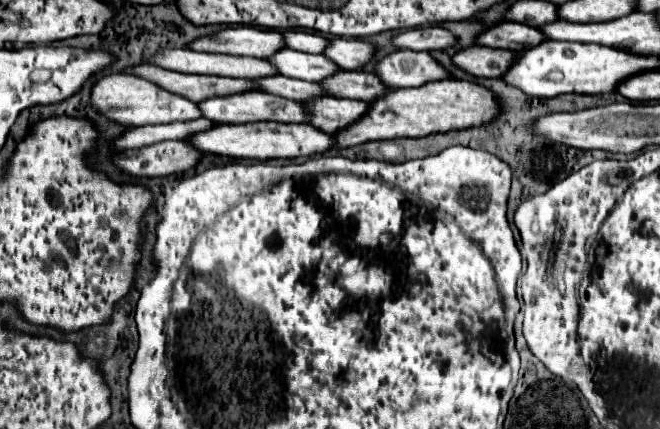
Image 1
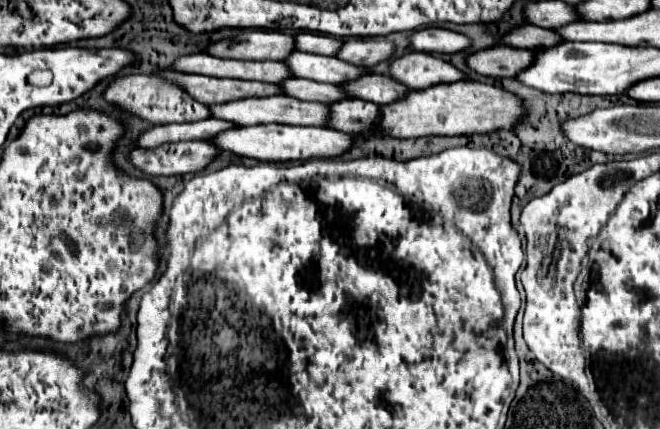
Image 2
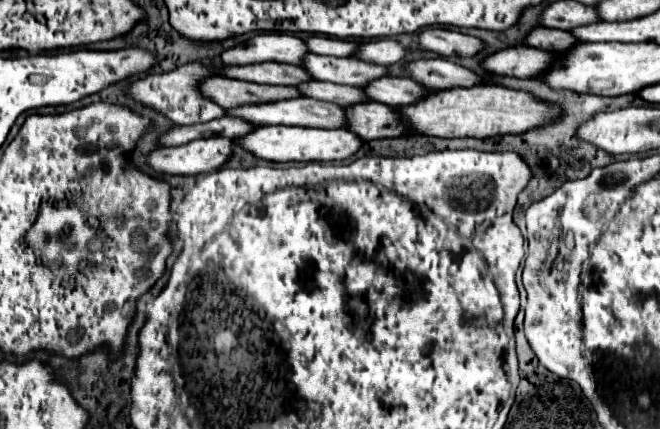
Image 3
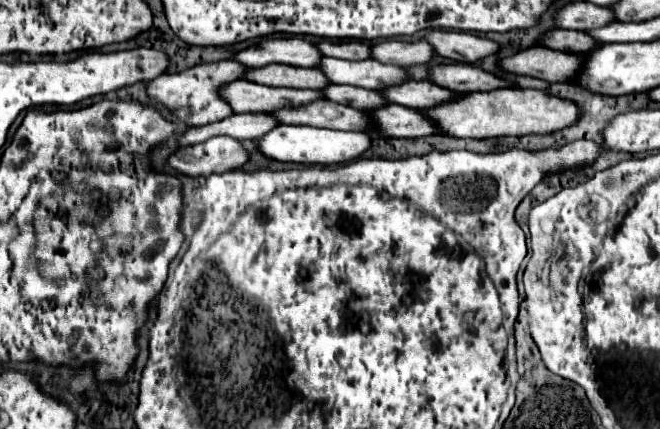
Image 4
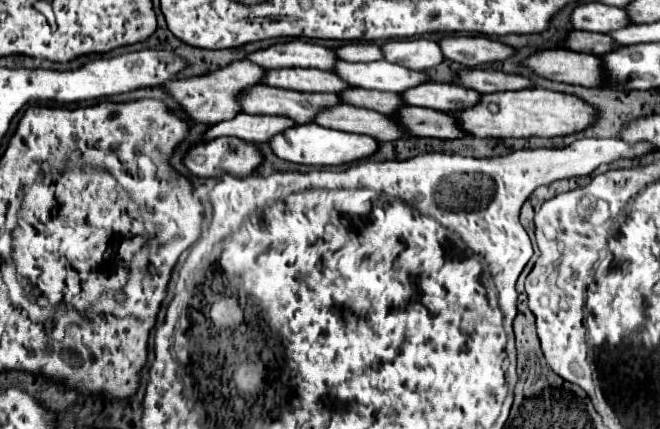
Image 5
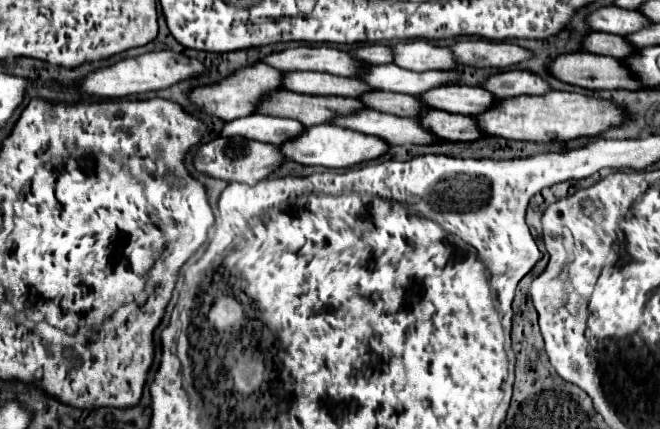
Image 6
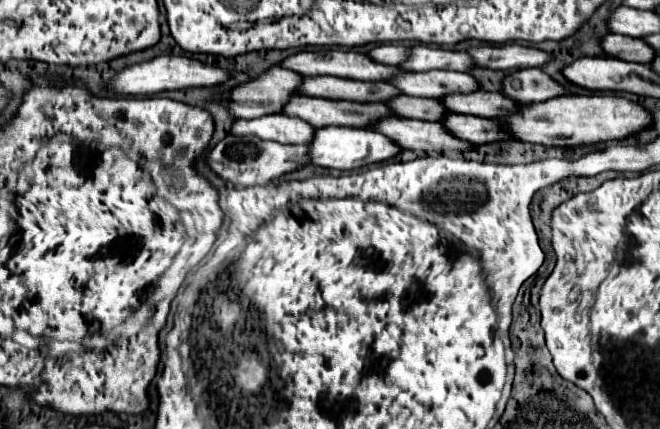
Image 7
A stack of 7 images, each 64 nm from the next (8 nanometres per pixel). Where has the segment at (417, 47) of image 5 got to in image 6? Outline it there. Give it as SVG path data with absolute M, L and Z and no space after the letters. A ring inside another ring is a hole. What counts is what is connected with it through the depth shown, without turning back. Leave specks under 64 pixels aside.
M410 40L390 46L394 54L394 64L406 70L450 70L456 60L448 48L434 46L428 40Z

